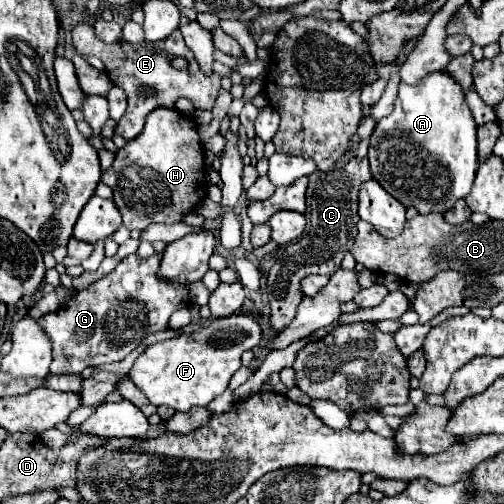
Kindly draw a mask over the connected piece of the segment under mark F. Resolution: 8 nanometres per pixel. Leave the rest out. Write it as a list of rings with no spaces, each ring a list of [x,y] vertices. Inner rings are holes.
[[[232,314],[208,324],[202,332],[182,334],[172,340],[164,340],[146,348],[146,352],[134,362],[128,376],[134,386],[154,404],[170,406],[174,410],[190,410],[194,406],[206,406],[228,386],[232,374],[240,368],[240,356],[244,350],[252,350],[262,338],[262,326],[248,314]]]

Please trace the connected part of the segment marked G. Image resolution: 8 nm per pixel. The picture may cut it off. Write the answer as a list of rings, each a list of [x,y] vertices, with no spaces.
[[[134,254],[124,258],[110,274],[74,292],[58,312],[38,318],[38,324],[50,336],[52,364],[50,372],[80,374],[88,366],[112,364],[128,356],[148,334],[168,328],[172,312],[190,304],[190,292],[184,284],[174,284],[156,276],[158,258],[138,260]]]

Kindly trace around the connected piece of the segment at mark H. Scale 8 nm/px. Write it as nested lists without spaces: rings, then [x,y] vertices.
[[[168,108],[150,112],[138,138],[126,142],[126,146],[116,152],[110,170],[114,172],[114,178],[106,180],[102,176],[102,182],[112,186],[114,204],[118,206],[128,230],[142,232],[152,222],[180,222],[184,214],[202,202],[208,188],[204,150],[198,140],[196,124],[188,116]]]

